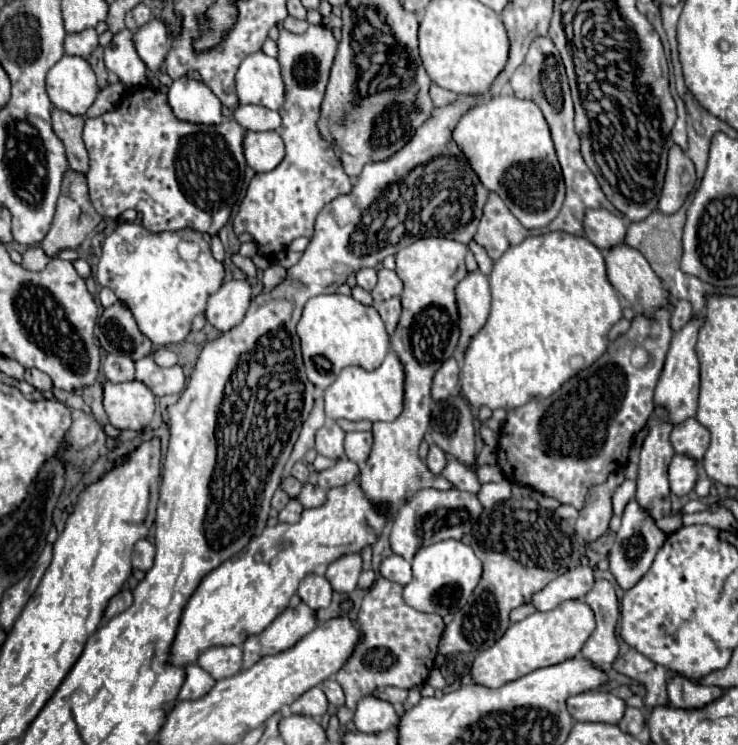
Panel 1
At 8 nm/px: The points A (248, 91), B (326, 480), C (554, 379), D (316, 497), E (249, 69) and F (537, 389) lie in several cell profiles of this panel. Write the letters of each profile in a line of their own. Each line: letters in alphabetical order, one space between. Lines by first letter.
A E
B
C F
D

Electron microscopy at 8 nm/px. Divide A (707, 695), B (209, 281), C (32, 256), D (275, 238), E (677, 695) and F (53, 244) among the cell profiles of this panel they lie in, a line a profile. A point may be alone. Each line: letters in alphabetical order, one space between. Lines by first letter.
A E
B
C
D
F

